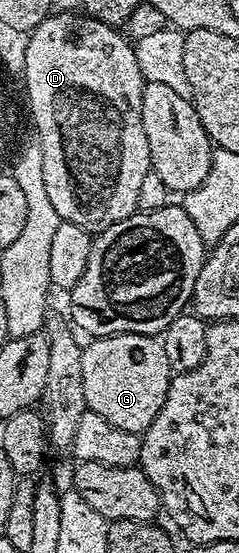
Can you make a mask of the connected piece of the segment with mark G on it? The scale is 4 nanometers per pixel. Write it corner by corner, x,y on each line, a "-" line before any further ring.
117,333
88,343
83,348
83,395
88,412
103,415
107,423
123,431
144,433
167,399
171,376
160,340
143,333

